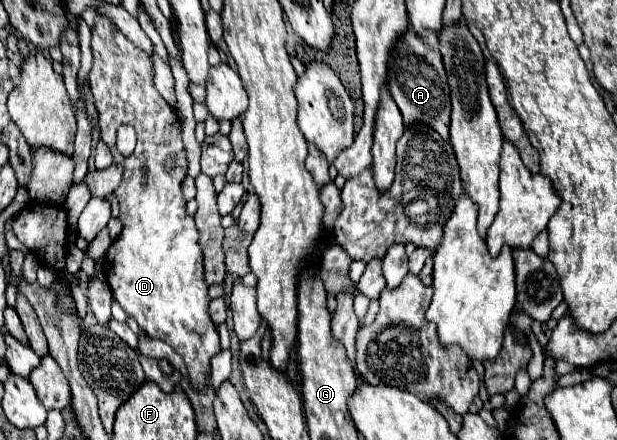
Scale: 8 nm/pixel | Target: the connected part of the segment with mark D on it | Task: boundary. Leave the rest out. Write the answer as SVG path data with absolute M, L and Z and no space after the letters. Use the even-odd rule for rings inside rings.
M97 16L93 26L93 38L91 38L91 50L93 50L93 68L89 72L89 84L95 98L95 106L99 112L99 126L101 126L101 140L111 148L113 162L121 164L125 174L121 180L121 186L115 190L115 196L119 198L121 206L121 222L123 230L119 238L111 244L103 268L107 274L107 282L121 304L121 308L133 316L141 330L145 330L151 338L161 338L167 342L177 354L183 356L187 372L195 390L203 390L206 386L206 375L210 368L211 356L221 352L219 344L219 332L215 322L209 314L209 286L205 282L203 274L203 256L199 246L199 232L195 228L193 216L187 216L185 212L185 200L181 194L181 184L187 176L187 160L185 160L185 148L181 142L181 130L175 110L161 98L161 94L151 84L151 58L141 48L133 46L105 16ZM121 124L131 124L137 132L137 146L135 152L127 158L121 156L121 152L115 146L115 134ZM175 158L175 166L167 170L165 160ZM143 166L147 168L147 186L141 184L143 178Z

